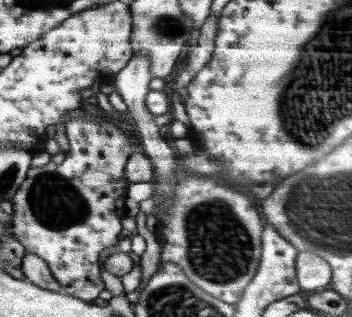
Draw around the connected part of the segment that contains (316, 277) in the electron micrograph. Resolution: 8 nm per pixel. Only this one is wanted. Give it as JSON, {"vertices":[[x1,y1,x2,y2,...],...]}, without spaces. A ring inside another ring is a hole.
{"vertices":[[300,252,297,256,297,280,302,290,329,288,332,268,322,257,312,252]]}

